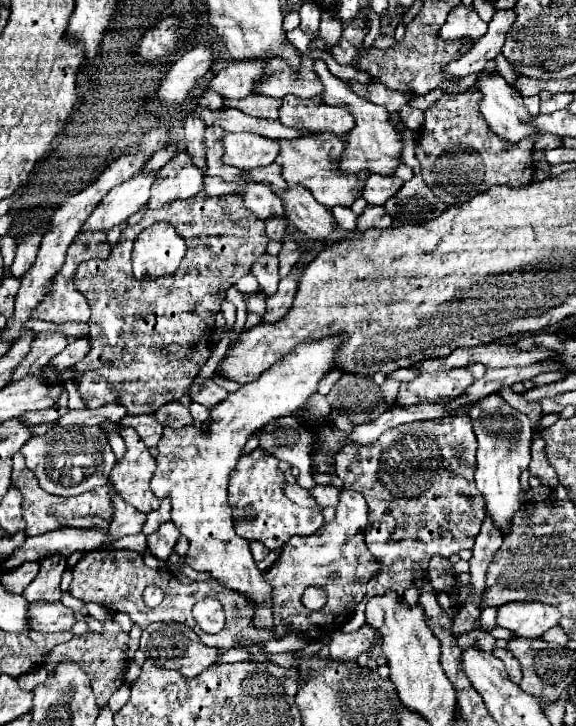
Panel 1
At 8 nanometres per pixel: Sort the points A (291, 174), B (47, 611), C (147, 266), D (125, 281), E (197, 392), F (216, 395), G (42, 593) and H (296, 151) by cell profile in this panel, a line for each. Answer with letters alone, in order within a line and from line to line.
A H
B
C
D
E F
G

